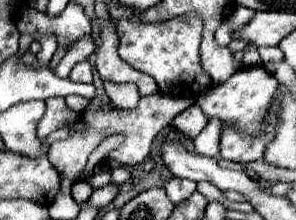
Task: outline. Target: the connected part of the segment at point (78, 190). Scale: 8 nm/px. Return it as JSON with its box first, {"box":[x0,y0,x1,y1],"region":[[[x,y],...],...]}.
{"box":[72,180,92,204],"region":[[[78,180],[78,182],[72,186],[72,198],[74,198],[78,204],[86,202],[86,200],[90,198],[90,194],[92,194],[92,186],[90,186],[86,180]]]}

